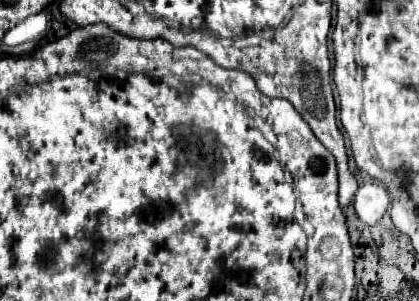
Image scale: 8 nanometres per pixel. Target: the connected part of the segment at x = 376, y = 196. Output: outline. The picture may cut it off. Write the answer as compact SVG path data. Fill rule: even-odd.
M366 183L358 189L356 197L354 197L354 209L356 215L366 223L366 225L374 225L378 223L384 213L390 207L390 197L388 191L378 185L378 183Z

